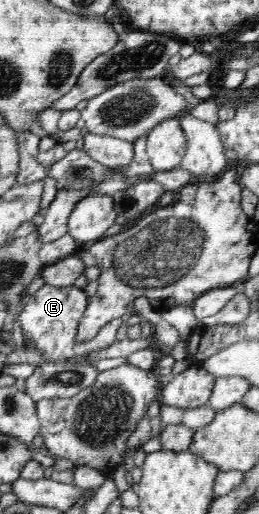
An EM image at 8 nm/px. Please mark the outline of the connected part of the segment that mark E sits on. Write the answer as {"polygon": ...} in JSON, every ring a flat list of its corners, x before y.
{"polygon":[[45,284,24,305,22,312,18,315,24,337,29,344,39,349,39,352,45,356,45,361,91,364,91,367,96,368,97,359,88,361,88,355,91,352,108,348,117,340,115,335,117,335,117,329,121,327,121,318,112,319,109,323,106,323,93,339,84,342,75,340,77,327,79,327,79,321,81,321,87,307,87,301,88,296,84,290,75,286,53,287]]}

